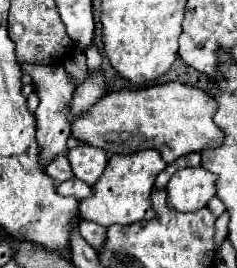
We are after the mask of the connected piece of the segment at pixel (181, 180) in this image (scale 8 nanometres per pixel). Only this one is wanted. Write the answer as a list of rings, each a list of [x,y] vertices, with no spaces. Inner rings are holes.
[[[184,168],[178,170],[168,186],[168,206],[178,212],[194,212],[208,204],[208,200],[216,194],[214,188],[216,174],[204,170],[204,168]]]

